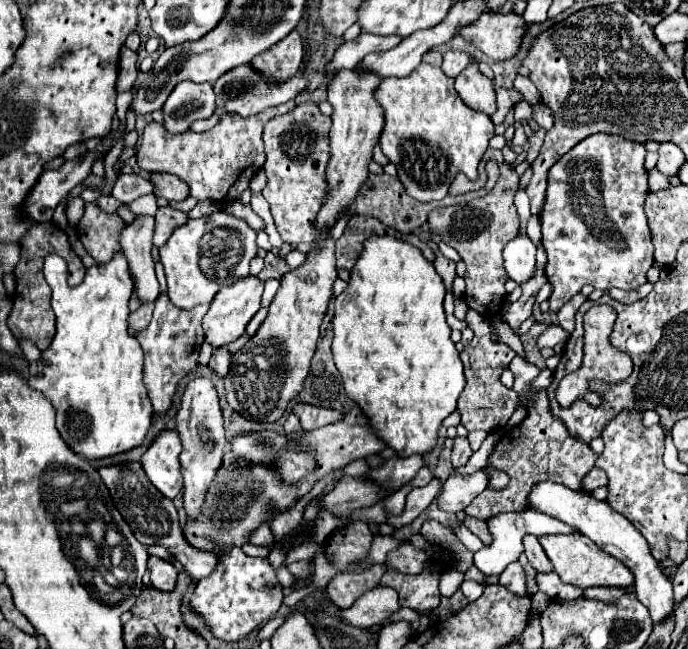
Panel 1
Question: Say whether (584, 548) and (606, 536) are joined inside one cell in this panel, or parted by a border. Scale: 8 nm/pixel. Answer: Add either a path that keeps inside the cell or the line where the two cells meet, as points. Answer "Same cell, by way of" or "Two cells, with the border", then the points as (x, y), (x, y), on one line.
Two cells, with the border (576, 532), (589, 537), (608, 555), (612, 555), (612, 557), (621, 561), (630, 569), (633, 575), (632, 589)

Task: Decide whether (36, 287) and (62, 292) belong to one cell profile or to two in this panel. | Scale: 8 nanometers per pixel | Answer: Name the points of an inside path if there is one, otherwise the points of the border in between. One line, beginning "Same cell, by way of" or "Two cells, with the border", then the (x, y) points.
Two cells, with the border (56, 319), (55, 313), (51, 308), (51, 289), (48, 285), (48, 282), (45, 280), (43, 274), (43, 264), (45, 261)

